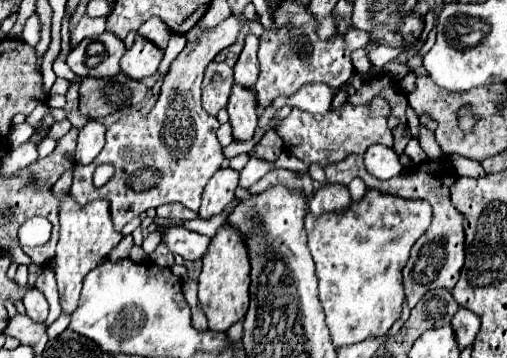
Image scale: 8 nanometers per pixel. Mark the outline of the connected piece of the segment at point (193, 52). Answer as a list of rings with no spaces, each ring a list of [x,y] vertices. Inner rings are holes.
[[[230,16],[214,28],[202,28],[196,24],[190,32],[186,32],[186,48],[170,64],[158,102],[148,118],[144,118],[140,112],[122,116],[108,128],[106,146],[96,160],[88,166],[74,166],[74,180],[70,188],[72,196],[80,204],[96,198],[108,198],[116,232],[120,232],[132,218],[148,208],[158,208],[168,202],[180,202],[194,212],[200,210],[204,186],[224,162],[224,152],[216,138],[220,122],[202,108],[202,74],[222,48],[236,42],[238,30],[240,22]],[[102,164],[112,164],[114,176],[104,186],[96,188],[92,184],[92,176]]]

